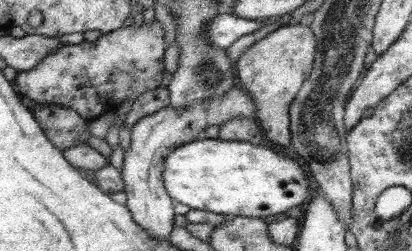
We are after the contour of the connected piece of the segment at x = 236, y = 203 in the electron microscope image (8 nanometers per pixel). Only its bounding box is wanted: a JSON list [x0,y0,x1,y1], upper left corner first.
[164,136,310,220]

